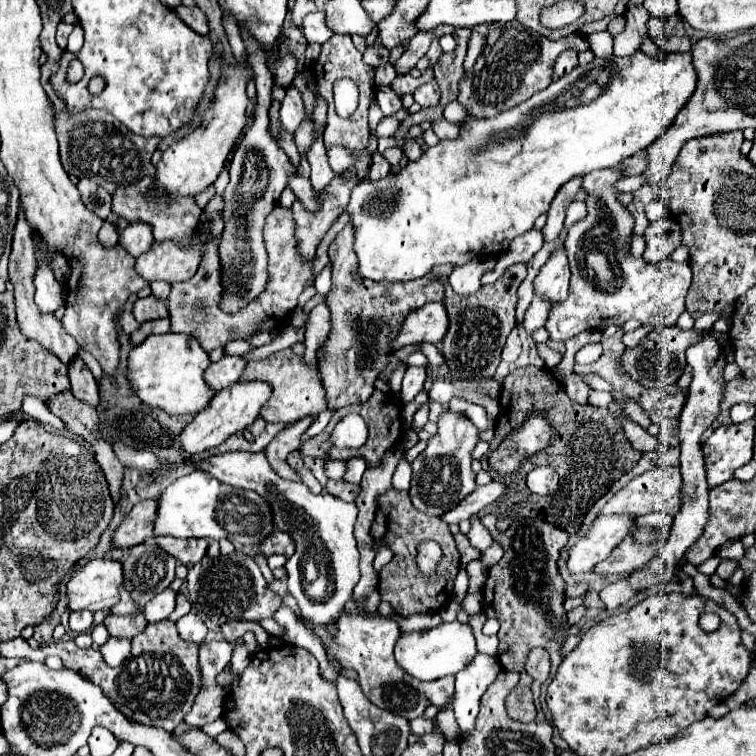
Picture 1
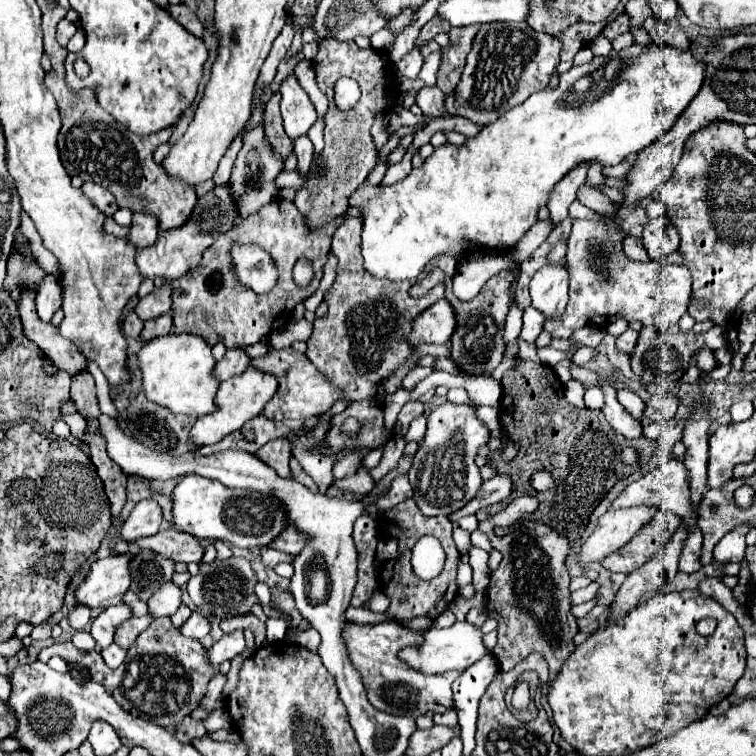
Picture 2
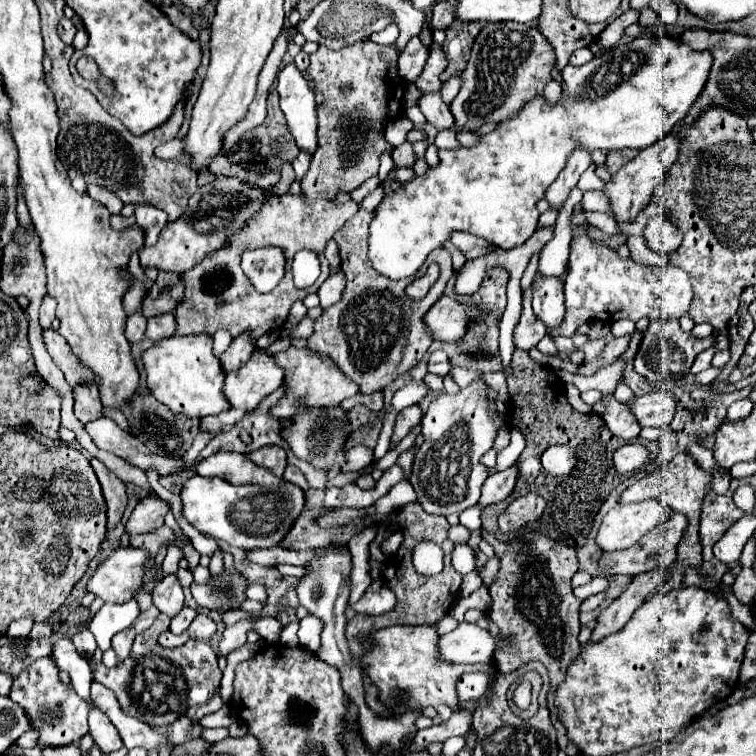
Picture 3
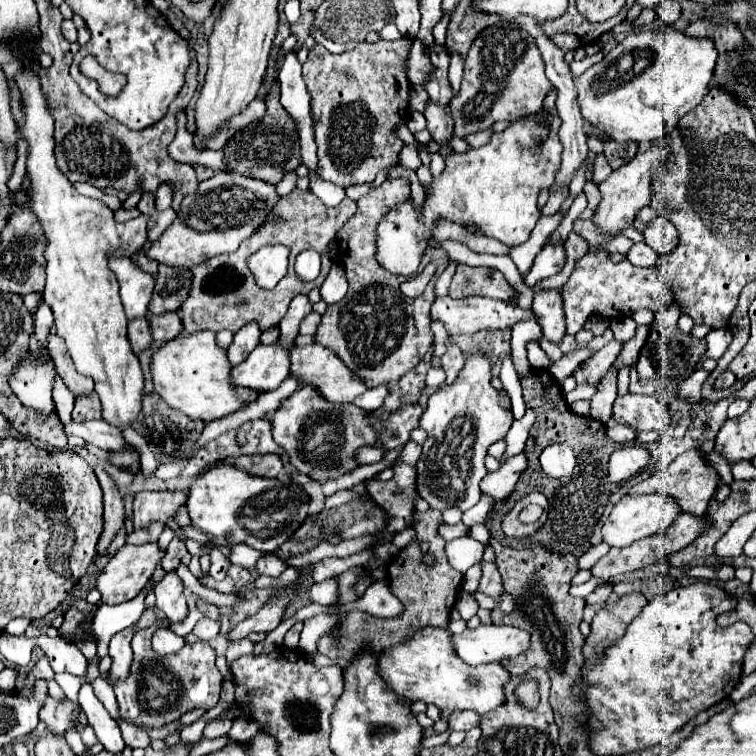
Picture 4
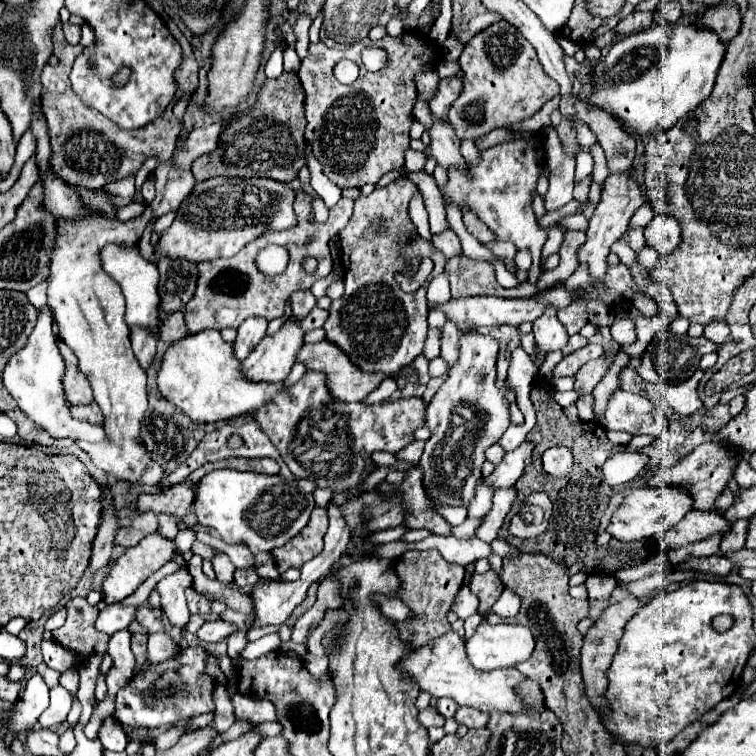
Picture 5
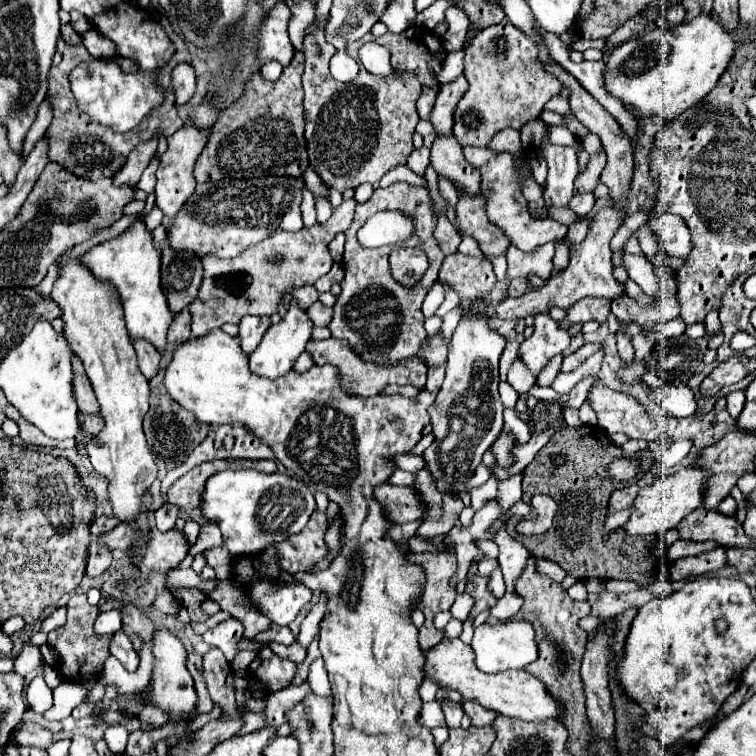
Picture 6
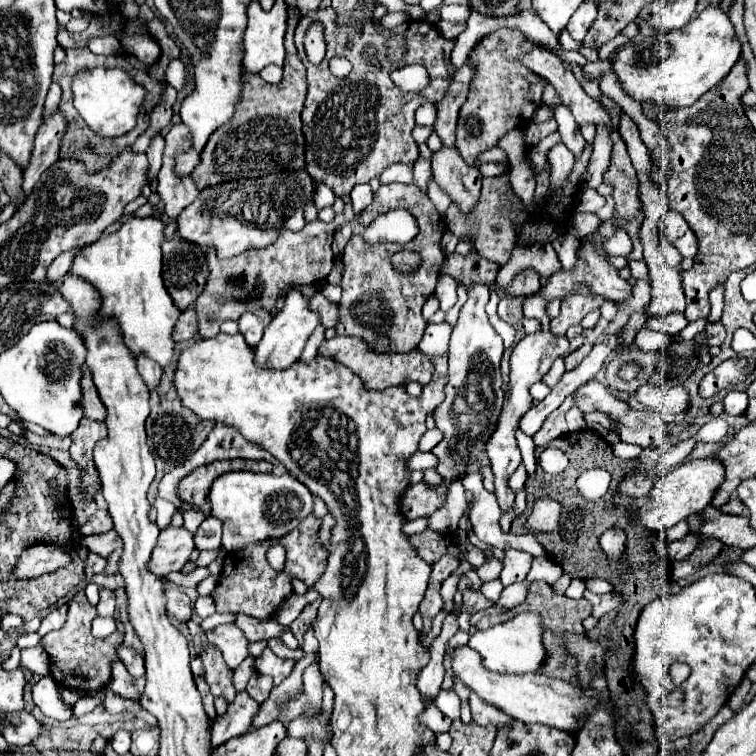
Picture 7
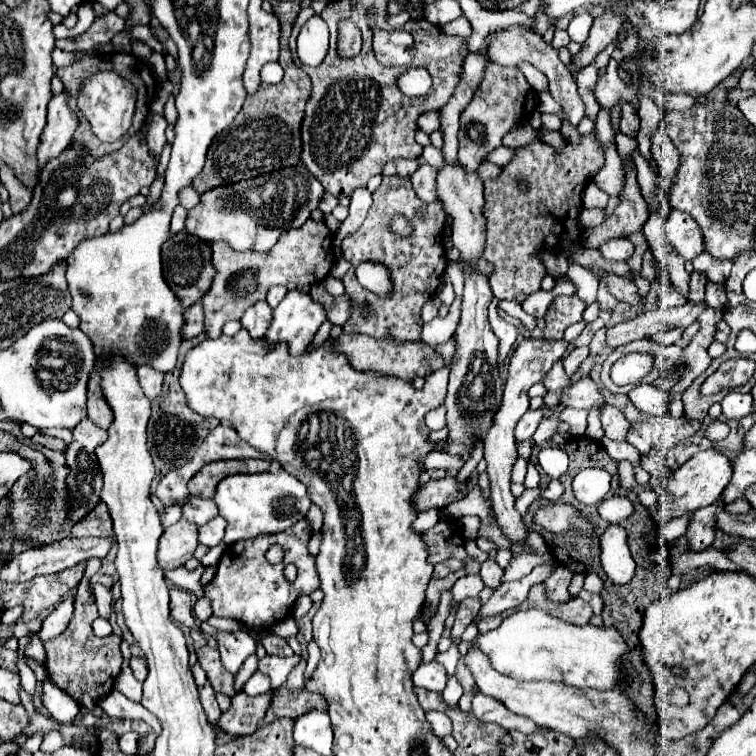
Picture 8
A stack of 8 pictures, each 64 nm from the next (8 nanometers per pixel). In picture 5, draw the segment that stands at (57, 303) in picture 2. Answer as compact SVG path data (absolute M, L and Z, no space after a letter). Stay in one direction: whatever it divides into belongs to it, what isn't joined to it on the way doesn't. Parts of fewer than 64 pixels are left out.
M42 308L38 312L38 322L28 338L28 344L16 356L12 356L12 360L4 368L4 386L18 402L18 408L26 416L30 416L36 424L44 426L52 436L86 442L104 442L106 432L102 424L72 420L70 406L66 406L62 376L64 376L64 362L56 348L56 334L52 332L52 312L48 308Z

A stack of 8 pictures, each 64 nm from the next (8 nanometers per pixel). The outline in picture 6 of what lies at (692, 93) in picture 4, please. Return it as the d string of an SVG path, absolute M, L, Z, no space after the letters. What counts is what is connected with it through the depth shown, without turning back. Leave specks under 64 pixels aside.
M700 14L692 22L674 28L654 28L618 44L606 60L604 88L618 98L624 108L632 108L636 118L656 116L670 122L696 106L718 84L734 50L736 42L730 34L726 34L710 14Z

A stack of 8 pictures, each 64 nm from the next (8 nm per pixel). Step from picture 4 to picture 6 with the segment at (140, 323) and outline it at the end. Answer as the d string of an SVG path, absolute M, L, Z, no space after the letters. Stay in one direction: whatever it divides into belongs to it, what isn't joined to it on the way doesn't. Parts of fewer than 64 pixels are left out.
M134 340L134 350L138 354L138 366L142 374L150 380L158 372L158 362L160 362L160 352L148 342L148 340Z

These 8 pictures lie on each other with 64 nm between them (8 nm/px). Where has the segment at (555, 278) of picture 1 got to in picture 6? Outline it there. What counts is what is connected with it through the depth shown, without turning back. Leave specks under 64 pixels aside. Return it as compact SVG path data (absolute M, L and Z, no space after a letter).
M548 312L534 318L534 334L522 342L518 356L524 358L524 364L532 368L532 372L538 376L540 368L556 356L562 354L570 346L570 334L560 328L556 320L550 318Z

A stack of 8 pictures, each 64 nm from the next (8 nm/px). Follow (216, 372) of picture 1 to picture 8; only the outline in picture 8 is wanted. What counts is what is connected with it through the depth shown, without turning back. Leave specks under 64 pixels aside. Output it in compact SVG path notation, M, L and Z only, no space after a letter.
M264 302L264 304L254 304L252 308L248 308L242 316L242 328L248 330L248 334L254 340L260 340L264 336L264 332L268 330L268 324L272 322L272 308Z

